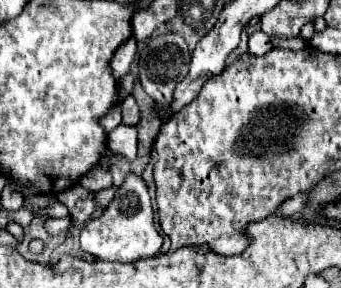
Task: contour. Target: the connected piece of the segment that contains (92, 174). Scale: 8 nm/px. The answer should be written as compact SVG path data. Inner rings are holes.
M93 167L89 169L81 179L79 183L89 189L89 191L101 191L101 189L107 189L113 185L113 179L111 179L111 173L101 169L101 167Z

